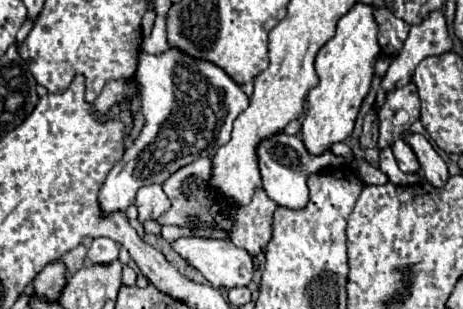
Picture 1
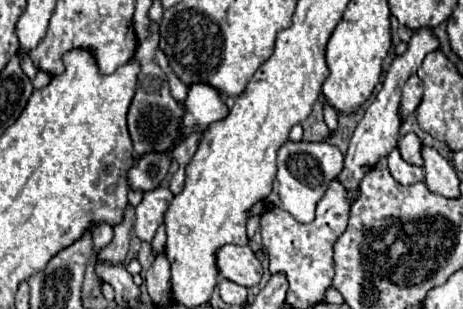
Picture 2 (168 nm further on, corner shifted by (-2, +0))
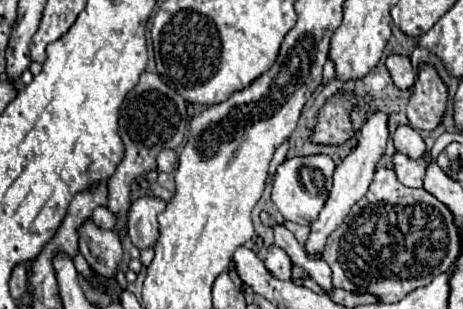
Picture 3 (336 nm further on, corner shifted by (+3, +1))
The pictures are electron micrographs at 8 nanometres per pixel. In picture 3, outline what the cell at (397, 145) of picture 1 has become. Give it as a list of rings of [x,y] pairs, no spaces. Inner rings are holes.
[[[398,127],[392,141],[394,141],[396,151],[408,155],[410,159],[422,159],[426,153],[426,145],[424,145],[420,133],[412,127]]]

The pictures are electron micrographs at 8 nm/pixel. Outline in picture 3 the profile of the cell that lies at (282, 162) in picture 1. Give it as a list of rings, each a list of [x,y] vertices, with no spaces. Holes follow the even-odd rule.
[[[308,155],[308,157],[290,157],[284,159],[274,177],[272,177],[272,201],[280,209],[286,221],[294,221],[298,225],[310,225],[320,209],[324,207],[330,187],[332,187],[334,161],[330,155]]]

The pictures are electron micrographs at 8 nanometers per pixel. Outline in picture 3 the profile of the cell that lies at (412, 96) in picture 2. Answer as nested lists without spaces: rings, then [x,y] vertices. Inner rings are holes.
[[[392,55],[388,57],[386,61],[386,67],[390,69],[390,75],[392,75],[392,81],[398,89],[406,91],[414,85],[414,69],[412,69],[412,63],[408,57],[402,57],[402,55]]]

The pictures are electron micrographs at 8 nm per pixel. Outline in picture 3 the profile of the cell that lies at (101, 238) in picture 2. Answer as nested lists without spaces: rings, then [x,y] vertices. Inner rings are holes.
[[[106,207],[94,209],[92,221],[94,221],[96,227],[102,227],[102,229],[114,229],[114,225],[116,225],[116,217]]]

